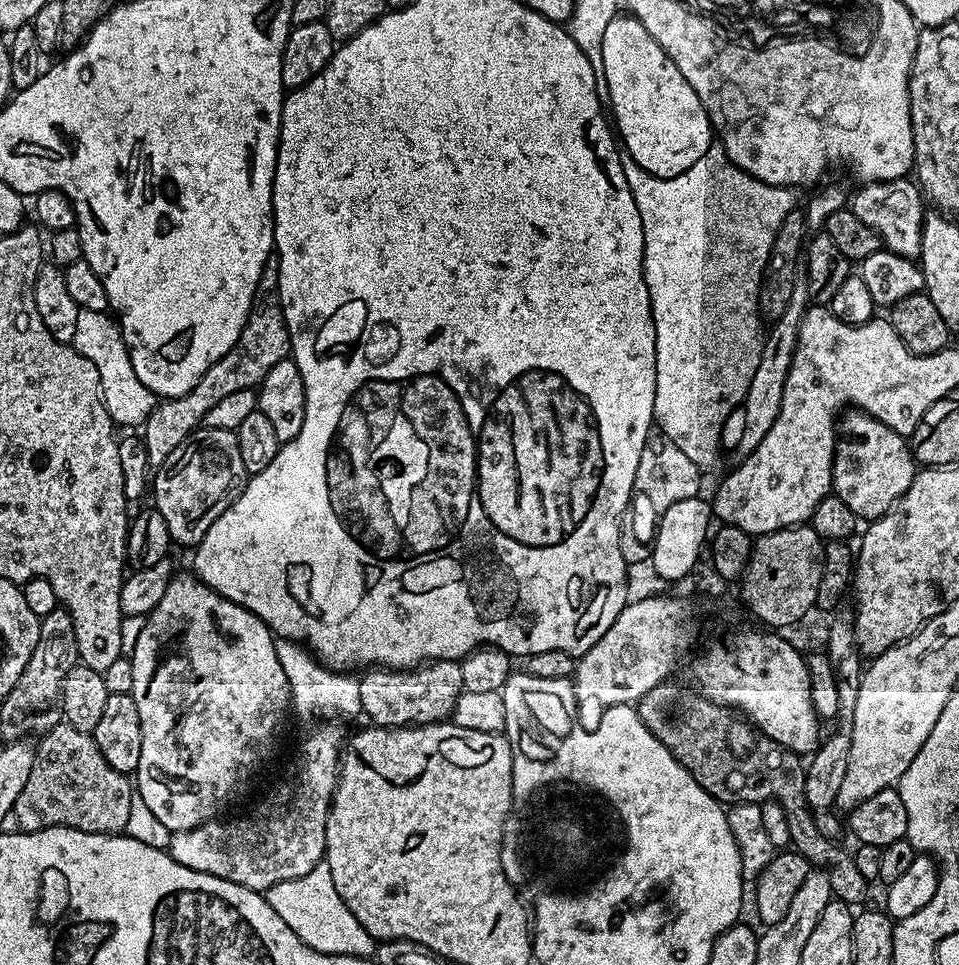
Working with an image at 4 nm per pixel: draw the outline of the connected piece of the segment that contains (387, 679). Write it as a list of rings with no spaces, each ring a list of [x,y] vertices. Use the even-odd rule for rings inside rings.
[[[434,660],[411,670],[376,666],[365,672],[368,673],[359,677],[361,710],[377,728],[407,728],[447,721],[464,691],[459,660]]]

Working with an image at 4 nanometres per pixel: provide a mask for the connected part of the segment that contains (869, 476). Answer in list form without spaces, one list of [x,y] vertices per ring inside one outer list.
[[[859,410],[845,411],[839,417],[832,463],[832,492],[842,498],[861,521],[877,520],[904,499],[917,471],[909,441],[890,430],[890,426]]]

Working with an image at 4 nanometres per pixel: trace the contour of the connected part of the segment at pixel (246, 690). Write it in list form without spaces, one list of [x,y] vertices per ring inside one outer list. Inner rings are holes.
[[[173,575],[166,586],[166,592],[162,594],[162,602],[158,602],[158,606],[154,606],[154,610],[148,613],[130,657],[134,666],[134,686],[130,694],[134,698],[134,706],[138,706],[138,722],[142,722],[142,754],[138,757],[138,766],[134,773],[134,788],[151,813],[158,818],[158,822],[162,822],[172,834],[196,828],[219,813],[216,811],[231,798],[232,791],[263,762],[264,755],[271,750],[272,743],[276,740],[276,731],[283,726],[288,714],[290,715],[292,703],[291,688],[275,654],[277,637],[273,636],[272,631],[253,612],[222,598],[210,586],[197,580],[195,575],[187,575]]]

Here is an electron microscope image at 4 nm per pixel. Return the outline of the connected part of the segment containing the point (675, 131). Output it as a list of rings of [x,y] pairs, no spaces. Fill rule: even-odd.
[[[618,14],[606,25],[606,35],[602,38],[602,70],[606,70],[606,100],[610,105],[610,116],[618,133],[619,143],[627,159],[638,162],[642,170],[658,178],[674,178],[690,170],[690,166],[694,166],[694,162],[698,162],[698,158],[702,158],[702,154],[713,147],[712,123],[706,114],[706,106],[702,106],[702,98],[694,94],[694,86],[690,86],[690,82],[682,78],[678,66],[670,62],[666,50],[662,50],[662,46],[658,46],[658,42],[650,38],[646,26],[642,26],[636,16]]]

